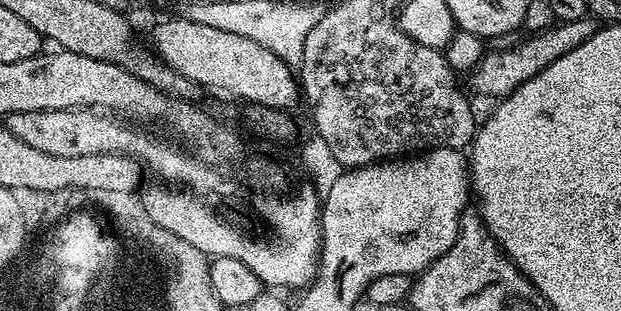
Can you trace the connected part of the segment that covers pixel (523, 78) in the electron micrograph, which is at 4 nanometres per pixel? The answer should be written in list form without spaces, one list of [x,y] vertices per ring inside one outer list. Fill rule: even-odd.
[[[591,18],[564,24],[556,23],[545,29],[544,32],[528,35],[526,37],[528,40],[523,41],[522,39],[513,48],[488,51],[483,59],[470,69],[469,77],[471,76],[472,88],[470,91],[472,93],[475,91],[479,96],[495,96],[494,98],[513,94],[513,90],[517,90],[517,86],[529,82],[529,78],[533,78],[537,74],[541,74],[541,70],[545,70],[545,66],[557,62],[557,58],[561,58],[561,54],[569,54],[569,50],[581,46],[581,42],[589,39],[596,30],[596,21]]]

